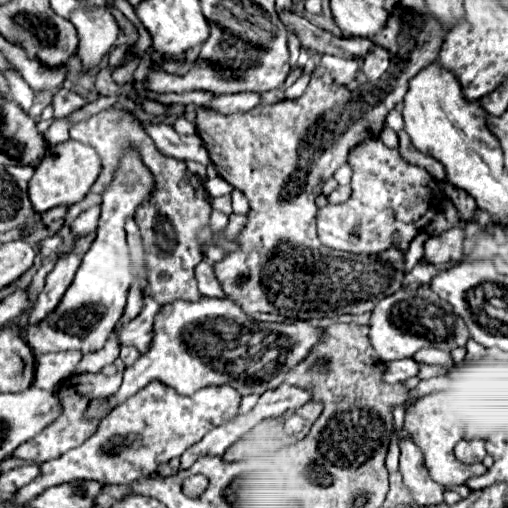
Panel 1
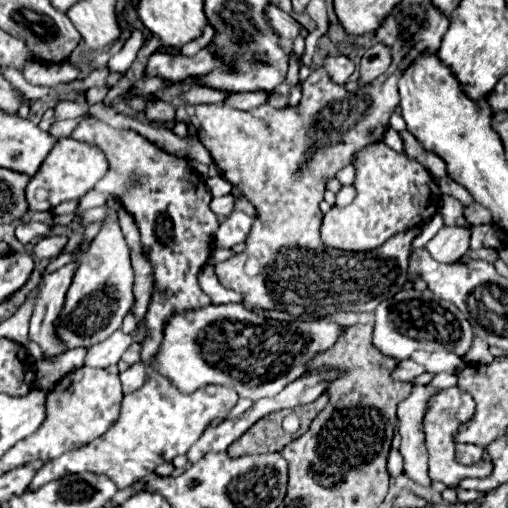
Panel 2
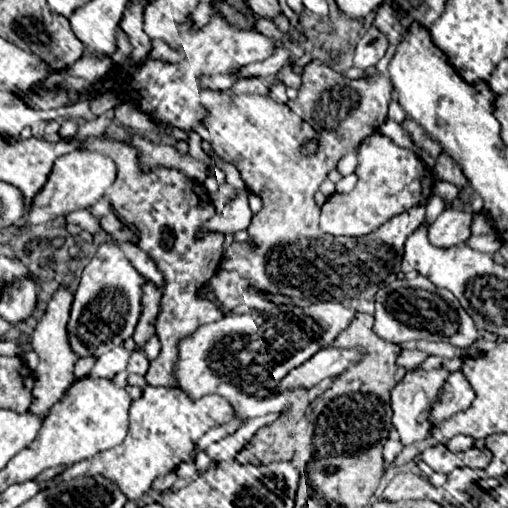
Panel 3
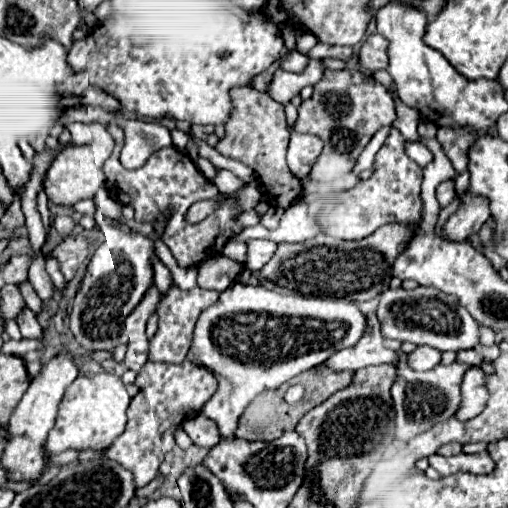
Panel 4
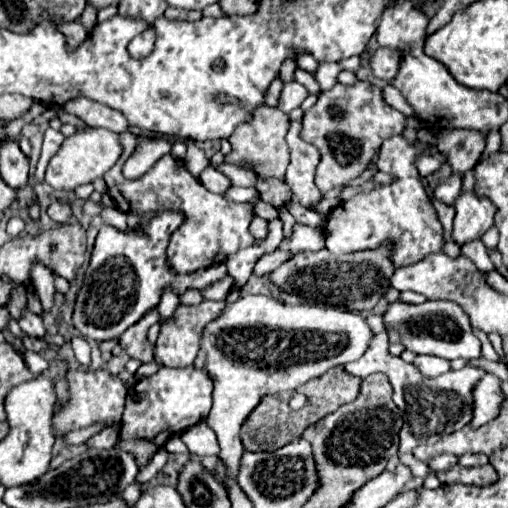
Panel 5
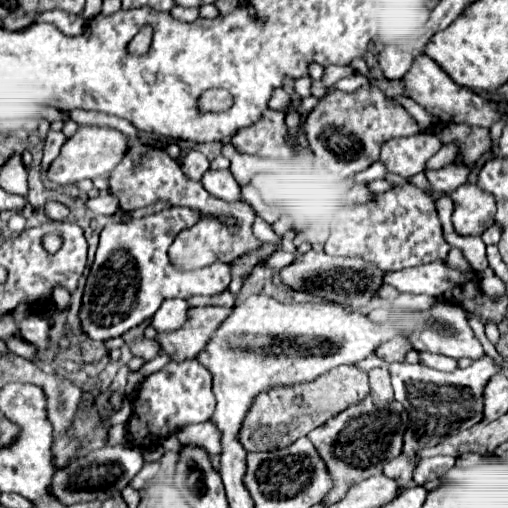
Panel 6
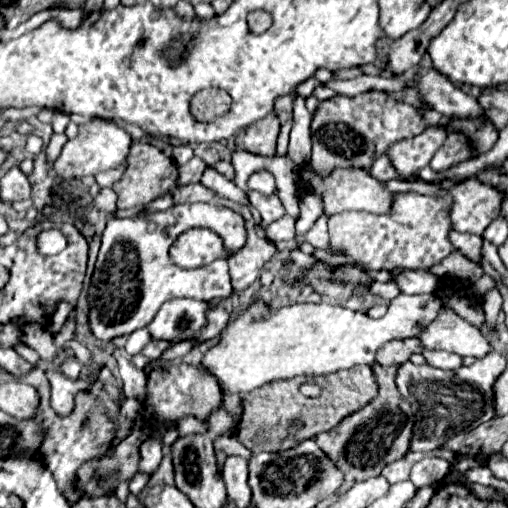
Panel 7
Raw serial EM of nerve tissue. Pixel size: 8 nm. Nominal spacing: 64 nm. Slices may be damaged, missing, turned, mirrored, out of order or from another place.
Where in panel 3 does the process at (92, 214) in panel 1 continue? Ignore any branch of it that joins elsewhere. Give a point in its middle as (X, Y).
(113, 223)

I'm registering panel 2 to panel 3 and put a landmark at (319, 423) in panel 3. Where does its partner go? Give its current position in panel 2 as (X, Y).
(323, 435)

